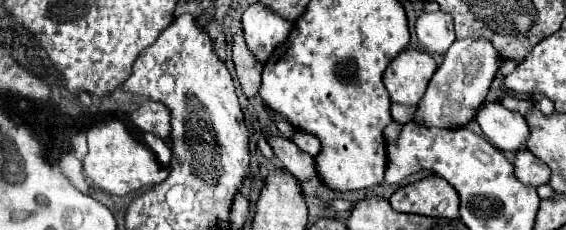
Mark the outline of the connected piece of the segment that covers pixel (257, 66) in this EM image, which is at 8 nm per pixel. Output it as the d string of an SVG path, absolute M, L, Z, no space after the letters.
M237 30L233 36L233 64L235 72L241 84L241 90L247 98L253 98L261 86L261 68L263 62L259 62L247 48L243 40L243 30Z

